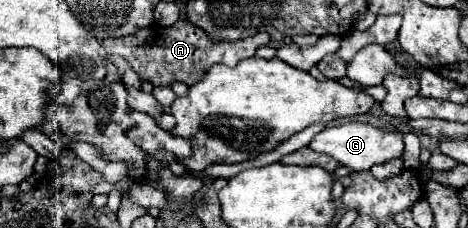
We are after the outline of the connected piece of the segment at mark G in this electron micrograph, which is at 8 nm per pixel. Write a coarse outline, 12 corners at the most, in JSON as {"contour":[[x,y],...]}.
{"contour":[[347,122],[325,128],[313,150],[357,172],[403,156],[399,132]]}

